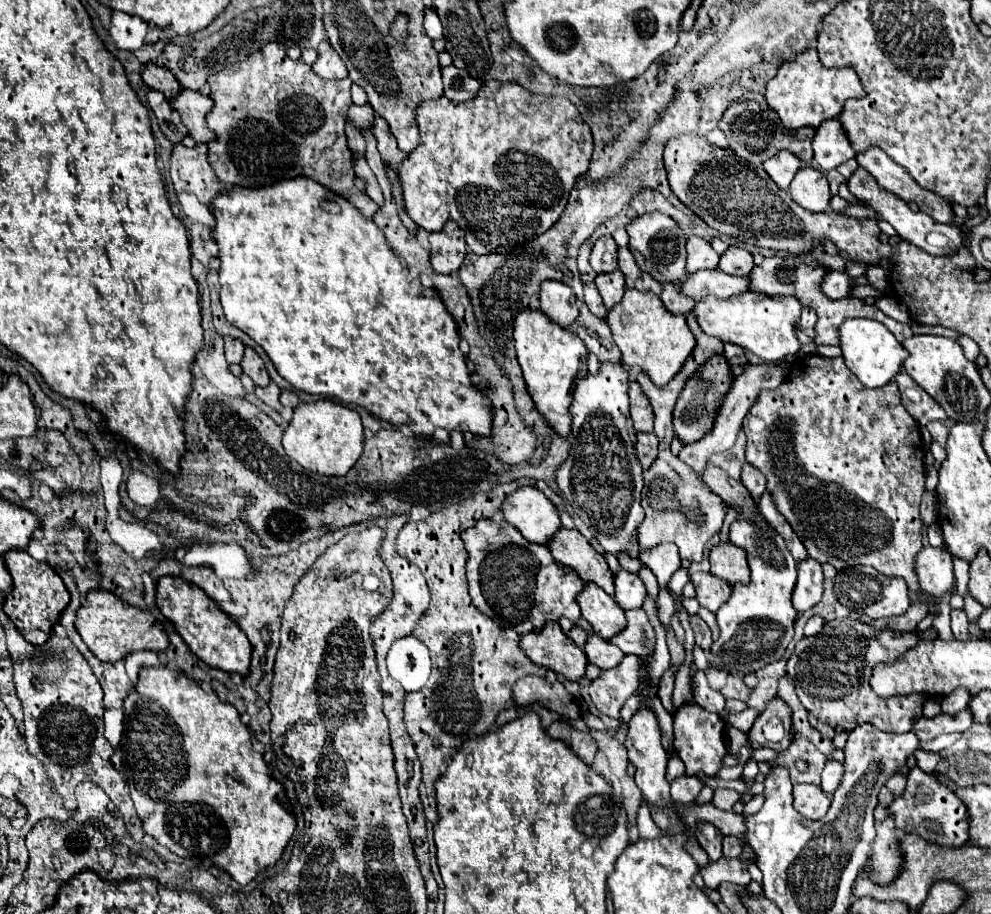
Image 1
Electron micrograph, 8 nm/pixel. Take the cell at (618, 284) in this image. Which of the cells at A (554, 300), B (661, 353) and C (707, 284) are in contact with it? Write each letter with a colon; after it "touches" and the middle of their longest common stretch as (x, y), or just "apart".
A: apart
B: touches (619, 301)
C: apart

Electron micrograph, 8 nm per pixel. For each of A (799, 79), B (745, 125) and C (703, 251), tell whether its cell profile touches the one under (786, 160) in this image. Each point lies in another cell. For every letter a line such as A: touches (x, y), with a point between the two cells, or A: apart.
A: apart
B: touches (788, 151)
C: apart

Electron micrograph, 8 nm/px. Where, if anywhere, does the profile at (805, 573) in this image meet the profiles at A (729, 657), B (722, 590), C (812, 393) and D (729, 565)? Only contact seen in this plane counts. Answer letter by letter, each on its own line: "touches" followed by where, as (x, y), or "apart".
A: touches (793, 590)
B: apart
C: touches (815, 559)
D: apart

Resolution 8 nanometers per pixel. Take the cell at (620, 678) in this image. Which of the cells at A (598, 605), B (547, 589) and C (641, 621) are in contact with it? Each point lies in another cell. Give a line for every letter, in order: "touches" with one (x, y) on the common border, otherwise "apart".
A: apart
B: apart
C: touches (635, 654)

